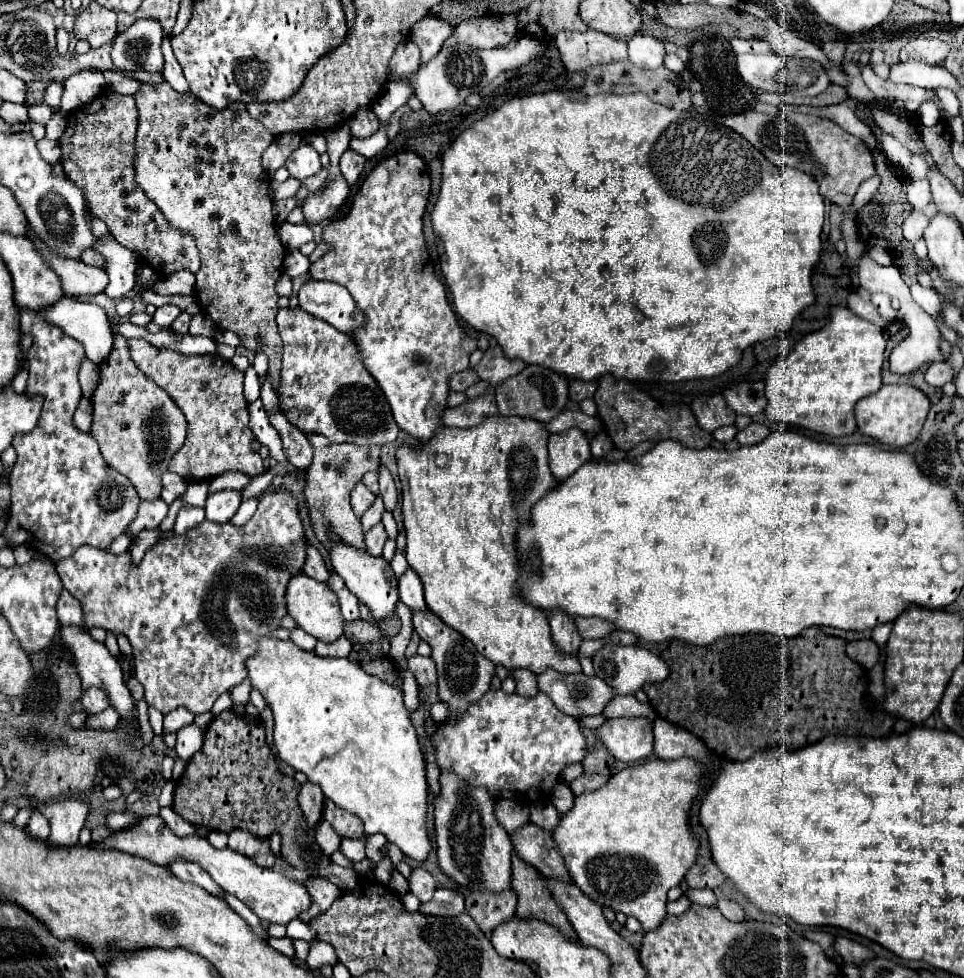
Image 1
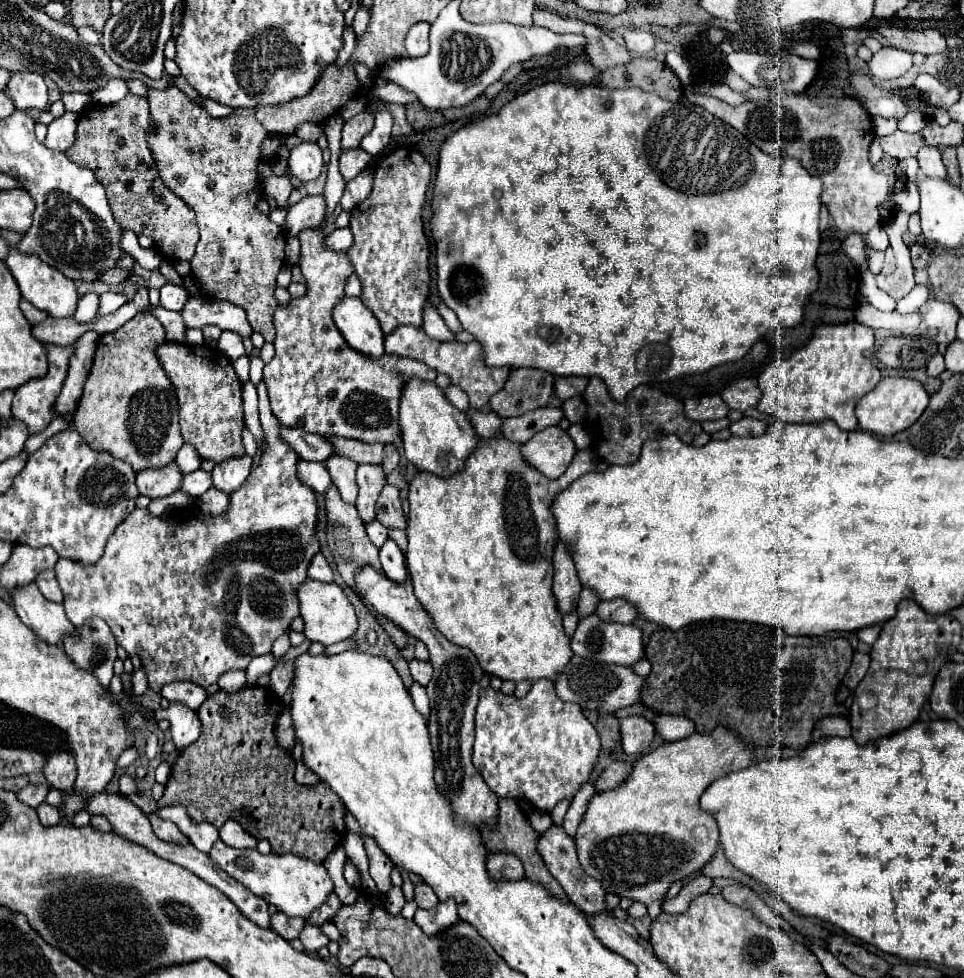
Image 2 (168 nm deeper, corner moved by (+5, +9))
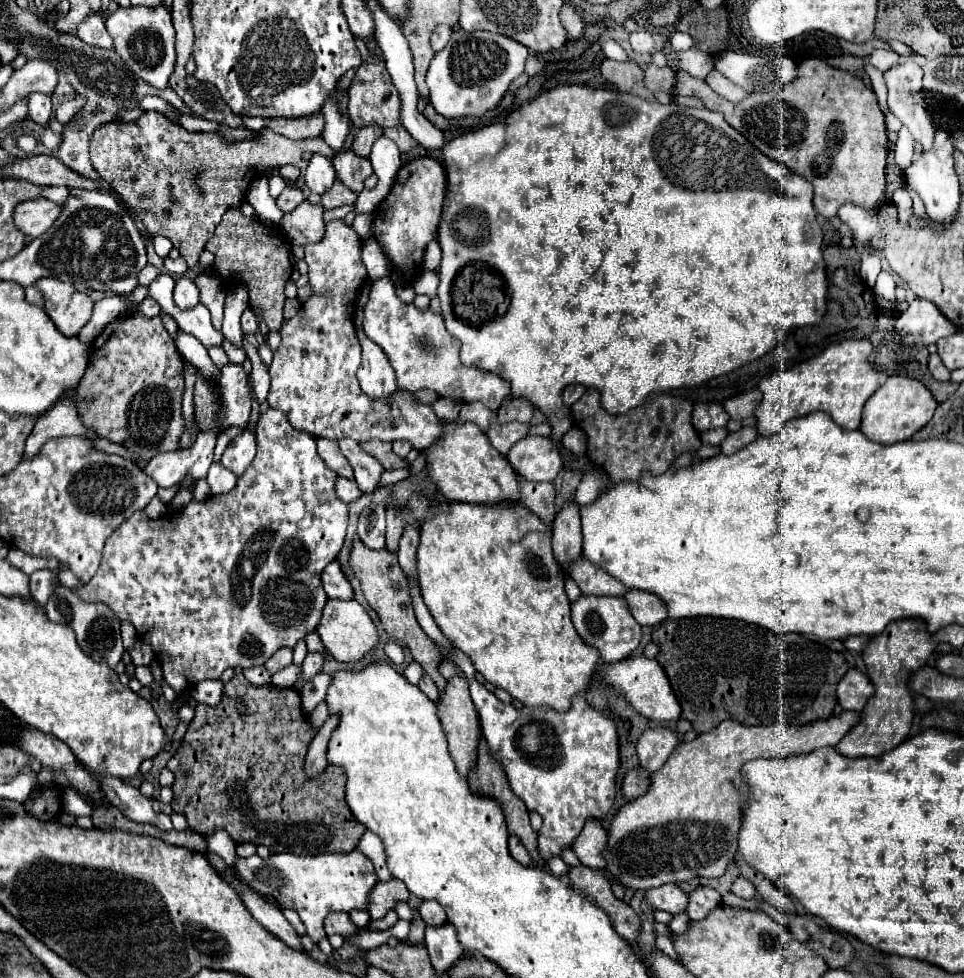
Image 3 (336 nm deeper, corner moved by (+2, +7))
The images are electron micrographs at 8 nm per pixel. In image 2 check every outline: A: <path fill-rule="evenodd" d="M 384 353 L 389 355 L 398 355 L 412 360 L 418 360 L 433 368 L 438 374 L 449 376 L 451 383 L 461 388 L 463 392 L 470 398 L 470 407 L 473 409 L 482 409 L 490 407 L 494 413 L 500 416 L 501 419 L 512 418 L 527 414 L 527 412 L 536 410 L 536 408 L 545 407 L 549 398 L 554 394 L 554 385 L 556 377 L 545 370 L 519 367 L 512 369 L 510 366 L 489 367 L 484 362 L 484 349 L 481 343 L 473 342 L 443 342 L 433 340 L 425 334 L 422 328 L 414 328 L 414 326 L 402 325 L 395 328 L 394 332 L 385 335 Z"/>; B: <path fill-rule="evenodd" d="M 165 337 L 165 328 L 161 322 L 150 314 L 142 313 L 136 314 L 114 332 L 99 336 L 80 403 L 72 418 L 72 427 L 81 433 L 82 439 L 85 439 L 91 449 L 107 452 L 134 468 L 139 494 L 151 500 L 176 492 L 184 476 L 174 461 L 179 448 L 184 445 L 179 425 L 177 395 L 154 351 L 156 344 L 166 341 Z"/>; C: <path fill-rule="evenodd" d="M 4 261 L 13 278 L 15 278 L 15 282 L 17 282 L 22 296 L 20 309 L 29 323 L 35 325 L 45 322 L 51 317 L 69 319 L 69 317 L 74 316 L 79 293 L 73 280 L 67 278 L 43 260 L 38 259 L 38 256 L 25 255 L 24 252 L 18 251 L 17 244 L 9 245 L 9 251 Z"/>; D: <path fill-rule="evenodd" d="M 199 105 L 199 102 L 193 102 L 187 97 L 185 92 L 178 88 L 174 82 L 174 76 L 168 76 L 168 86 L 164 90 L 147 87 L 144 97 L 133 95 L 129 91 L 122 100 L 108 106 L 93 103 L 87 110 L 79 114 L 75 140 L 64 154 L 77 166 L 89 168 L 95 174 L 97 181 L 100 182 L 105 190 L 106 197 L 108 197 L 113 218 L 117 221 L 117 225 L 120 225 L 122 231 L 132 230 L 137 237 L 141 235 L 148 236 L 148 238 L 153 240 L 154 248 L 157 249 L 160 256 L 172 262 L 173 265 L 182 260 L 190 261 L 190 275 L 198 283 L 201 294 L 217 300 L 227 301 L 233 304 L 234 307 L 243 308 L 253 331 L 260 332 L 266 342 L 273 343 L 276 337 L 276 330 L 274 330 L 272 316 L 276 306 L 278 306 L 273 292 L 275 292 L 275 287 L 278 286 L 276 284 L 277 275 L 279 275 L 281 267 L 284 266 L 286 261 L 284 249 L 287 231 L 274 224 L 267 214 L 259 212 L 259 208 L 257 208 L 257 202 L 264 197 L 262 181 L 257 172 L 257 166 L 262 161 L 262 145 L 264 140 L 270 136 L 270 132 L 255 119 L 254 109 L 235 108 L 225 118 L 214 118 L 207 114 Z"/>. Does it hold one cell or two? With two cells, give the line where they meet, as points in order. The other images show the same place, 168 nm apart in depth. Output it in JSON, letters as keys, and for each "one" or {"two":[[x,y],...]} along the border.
{"A":{"two":[[511,368],[503,385],[488,400],[487,405]]},"B":{"two":[[174,461],[163,467],[147,467],[136,473]]},"C":{"two":[[22,299],[26,299],[52,316]]},"D":{"two":[[144,97],[151,125],[145,138],[156,174],[194,214],[199,239],[190,261]]}}

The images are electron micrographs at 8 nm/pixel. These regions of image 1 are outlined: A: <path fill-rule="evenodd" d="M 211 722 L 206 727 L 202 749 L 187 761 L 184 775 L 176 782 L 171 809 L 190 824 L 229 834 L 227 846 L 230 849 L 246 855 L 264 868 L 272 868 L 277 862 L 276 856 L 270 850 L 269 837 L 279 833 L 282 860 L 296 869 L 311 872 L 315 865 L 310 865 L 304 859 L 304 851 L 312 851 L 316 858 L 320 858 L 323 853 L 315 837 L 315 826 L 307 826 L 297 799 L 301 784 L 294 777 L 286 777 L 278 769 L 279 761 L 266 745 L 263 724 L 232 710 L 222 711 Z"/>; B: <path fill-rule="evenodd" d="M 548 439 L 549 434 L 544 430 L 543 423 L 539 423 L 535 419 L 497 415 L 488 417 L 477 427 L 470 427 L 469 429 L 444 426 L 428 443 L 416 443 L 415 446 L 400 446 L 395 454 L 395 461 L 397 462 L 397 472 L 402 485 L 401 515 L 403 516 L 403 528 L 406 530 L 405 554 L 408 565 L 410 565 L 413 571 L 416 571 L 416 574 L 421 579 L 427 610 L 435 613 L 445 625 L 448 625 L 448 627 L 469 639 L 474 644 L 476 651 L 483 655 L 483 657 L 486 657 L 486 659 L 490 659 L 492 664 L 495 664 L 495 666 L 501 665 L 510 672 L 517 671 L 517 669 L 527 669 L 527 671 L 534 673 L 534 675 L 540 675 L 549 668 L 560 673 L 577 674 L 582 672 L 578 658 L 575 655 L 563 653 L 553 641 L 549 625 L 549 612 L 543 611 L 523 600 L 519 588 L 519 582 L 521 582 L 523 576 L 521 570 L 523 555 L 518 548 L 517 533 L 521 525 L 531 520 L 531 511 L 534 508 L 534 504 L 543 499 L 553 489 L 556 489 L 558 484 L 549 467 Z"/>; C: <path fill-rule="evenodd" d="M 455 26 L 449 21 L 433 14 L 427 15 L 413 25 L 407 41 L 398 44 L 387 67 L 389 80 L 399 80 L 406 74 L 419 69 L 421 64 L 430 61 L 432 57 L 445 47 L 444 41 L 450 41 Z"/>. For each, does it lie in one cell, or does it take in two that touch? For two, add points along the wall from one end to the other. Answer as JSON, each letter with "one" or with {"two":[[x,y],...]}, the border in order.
{"A":{"two":[[228,833],[235,828],[243,828],[255,836],[268,840]]},"B":"one","C":{"two":[[409,38],[416,43],[420,50],[421,63]]}}

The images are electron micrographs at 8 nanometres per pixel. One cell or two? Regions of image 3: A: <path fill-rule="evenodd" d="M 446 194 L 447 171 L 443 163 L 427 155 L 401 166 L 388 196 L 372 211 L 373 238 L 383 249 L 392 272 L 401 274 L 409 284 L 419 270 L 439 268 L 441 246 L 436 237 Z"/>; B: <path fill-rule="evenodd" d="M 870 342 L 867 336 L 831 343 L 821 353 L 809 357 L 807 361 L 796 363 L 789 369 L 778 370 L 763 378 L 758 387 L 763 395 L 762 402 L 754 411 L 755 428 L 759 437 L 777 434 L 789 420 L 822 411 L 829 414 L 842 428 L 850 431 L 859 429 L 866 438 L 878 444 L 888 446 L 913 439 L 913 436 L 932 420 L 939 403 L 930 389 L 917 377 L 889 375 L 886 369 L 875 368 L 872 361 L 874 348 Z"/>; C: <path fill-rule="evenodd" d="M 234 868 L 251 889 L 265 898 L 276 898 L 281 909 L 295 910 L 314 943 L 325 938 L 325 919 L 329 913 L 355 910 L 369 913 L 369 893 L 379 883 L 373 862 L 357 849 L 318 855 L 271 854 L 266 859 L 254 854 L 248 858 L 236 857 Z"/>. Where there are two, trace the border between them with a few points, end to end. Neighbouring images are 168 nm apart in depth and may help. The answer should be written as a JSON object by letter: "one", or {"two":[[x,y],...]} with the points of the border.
{"A":{"two":[[435,239],[425,247],[421,259],[421,266],[423,268]]},"B":{"two":[[889,375],[863,404],[859,428]]},"C":"one"}

